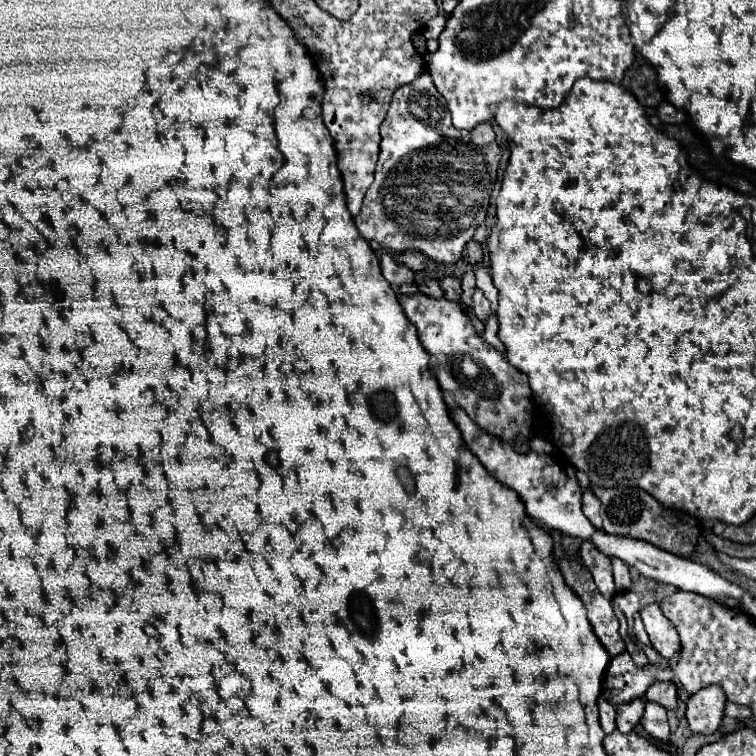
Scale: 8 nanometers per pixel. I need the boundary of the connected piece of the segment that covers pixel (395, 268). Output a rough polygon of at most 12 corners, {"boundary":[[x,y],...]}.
{"boundary":[[382,255],[382,275],[392,287],[414,283],[414,273]]}

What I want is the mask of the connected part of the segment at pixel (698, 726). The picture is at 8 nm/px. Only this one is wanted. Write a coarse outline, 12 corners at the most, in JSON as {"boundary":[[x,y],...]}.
{"boundary":[[710,685],[690,695],[692,733],[710,735],[724,715],[724,691]]}

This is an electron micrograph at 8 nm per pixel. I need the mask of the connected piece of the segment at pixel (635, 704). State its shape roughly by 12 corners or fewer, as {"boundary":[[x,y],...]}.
{"boundary":[[644,699],[620,705],[616,727],[632,731],[644,713]]}

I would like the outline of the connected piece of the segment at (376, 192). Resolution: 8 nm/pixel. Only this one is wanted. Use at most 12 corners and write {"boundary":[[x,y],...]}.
{"boundary":[[428,71],[392,95],[366,241],[454,263],[500,147],[454,129]]}

